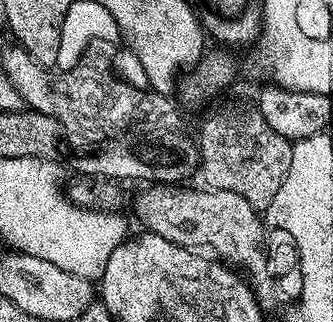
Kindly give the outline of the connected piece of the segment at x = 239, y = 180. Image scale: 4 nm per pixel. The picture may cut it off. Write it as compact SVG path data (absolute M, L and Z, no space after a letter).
M252 104L225 105L201 125L199 173L205 176L208 188L235 191L251 207L264 211L279 192L287 167L291 167L292 150L293 142L276 133Z

